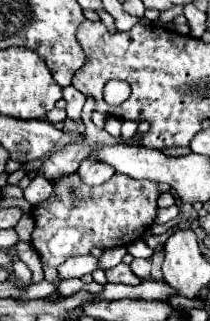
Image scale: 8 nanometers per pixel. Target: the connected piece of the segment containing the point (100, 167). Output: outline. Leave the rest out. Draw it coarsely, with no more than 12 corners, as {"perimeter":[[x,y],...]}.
{"perimeter":[[82,161],[78,173],[88,185],[100,185],[114,175],[102,161]]}

